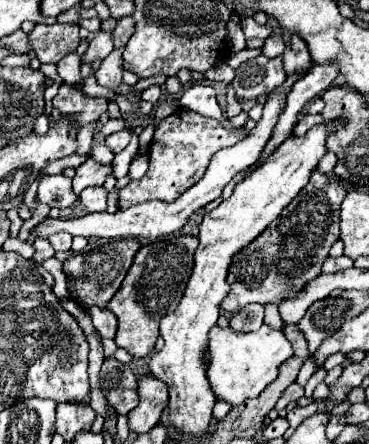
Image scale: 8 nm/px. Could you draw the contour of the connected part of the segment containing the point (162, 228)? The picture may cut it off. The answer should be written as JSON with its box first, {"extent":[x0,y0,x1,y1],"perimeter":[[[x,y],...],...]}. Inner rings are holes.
{"extent":[32,71,304,239],"perimeter":[[[298,71],[298,73],[290,75],[290,77],[286,77],[286,81],[284,81],[282,85],[278,85],[272,93],[268,93],[268,99],[266,99],[264,111],[262,111],[262,119],[256,123],[256,127],[254,127],[242,141],[238,141],[236,145],[226,147],[226,149],[220,149],[220,151],[212,157],[212,161],[210,161],[210,165],[208,165],[204,177],[202,177],[196,185],[192,185],[186,193],[182,193],[176,201],[172,201],[172,203],[164,203],[164,201],[146,201],[146,203],[134,205],[134,207],[130,207],[130,209],[118,209],[118,211],[112,213],[112,215],[104,211],[104,213],[90,213],[90,215],[84,215],[84,217],[78,217],[78,219],[68,219],[68,221],[66,221],[66,219],[50,219],[50,217],[48,217],[46,221],[42,221],[40,225],[36,225],[36,227],[32,229],[32,235],[34,235],[34,237],[40,237],[40,235],[42,235],[42,237],[50,237],[50,235],[54,235],[54,233],[66,231],[66,233],[70,233],[70,235],[82,235],[82,237],[92,237],[92,235],[96,235],[96,237],[110,237],[110,239],[116,239],[116,237],[118,237],[118,239],[126,239],[126,237],[146,237],[146,239],[152,237],[152,239],[158,239],[158,237],[166,237],[166,235],[178,233],[194,211],[198,211],[200,207],[208,205],[210,201],[214,201],[214,199],[218,199],[218,197],[222,195],[222,189],[234,179],[236,173],[240,173],[240,171],[244,171],[244,169],[256,165],[260,153],[264,151],[264,147],[266,147],[266,143],[268,143],[268,139],[270,139],[270,135],[272,135],[276,123],[278,123],[280,111],[284,111],[286,95],[290,93],[292,85],[294,85],[302,75],[304,75],[304,71]]]}

